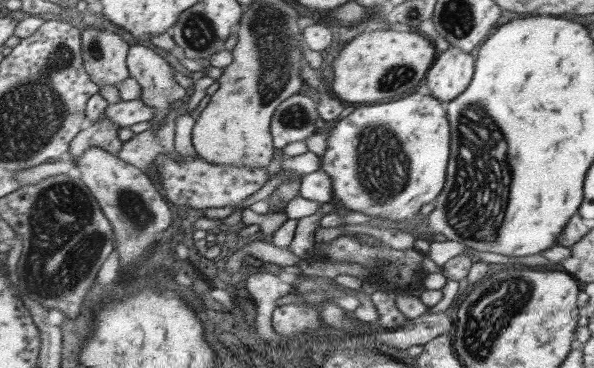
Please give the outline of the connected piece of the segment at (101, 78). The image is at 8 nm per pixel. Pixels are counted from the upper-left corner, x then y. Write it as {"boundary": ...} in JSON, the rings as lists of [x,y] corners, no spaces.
{"boundary":[[[97,29],[80,31],[83,66],[90,81],[99,88],[116,86],[129,77],[125,57],[128,44],[120,35]]]}

